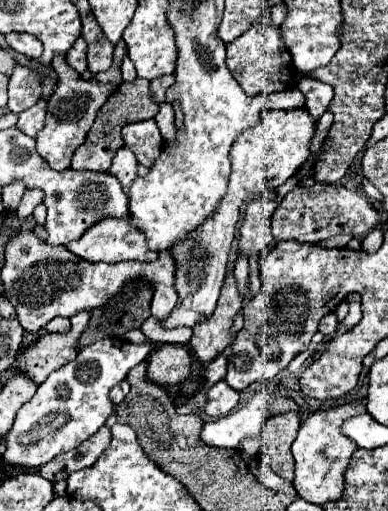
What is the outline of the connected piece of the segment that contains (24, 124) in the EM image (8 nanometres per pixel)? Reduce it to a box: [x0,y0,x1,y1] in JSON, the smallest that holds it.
[17,99,45,137]

